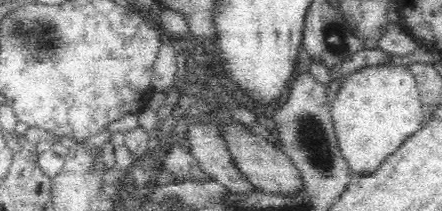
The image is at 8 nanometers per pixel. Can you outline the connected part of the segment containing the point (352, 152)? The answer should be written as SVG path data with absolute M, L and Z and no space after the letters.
M381 63L360 68L349 75L329 104L339 147L352 174L366 176L377 171L387 157L394 154L410 135L424 126L426 115L420 94L415 78L407 72L405 65Z

